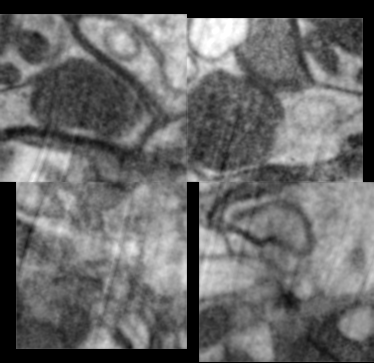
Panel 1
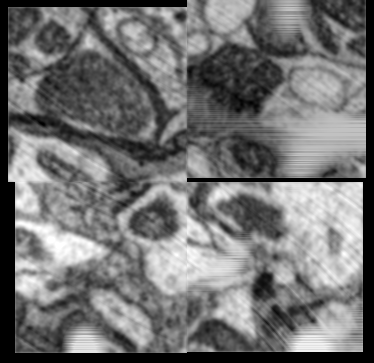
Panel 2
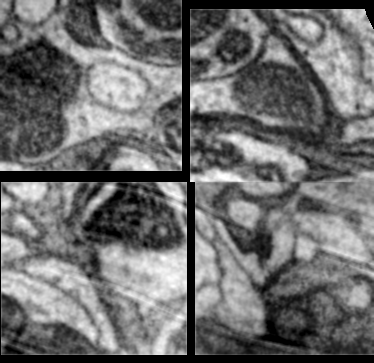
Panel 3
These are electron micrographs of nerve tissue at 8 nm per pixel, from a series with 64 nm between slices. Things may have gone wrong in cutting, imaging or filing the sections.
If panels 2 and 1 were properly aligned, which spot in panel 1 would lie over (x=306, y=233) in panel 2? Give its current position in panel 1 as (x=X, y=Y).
(x=333, y=242)

